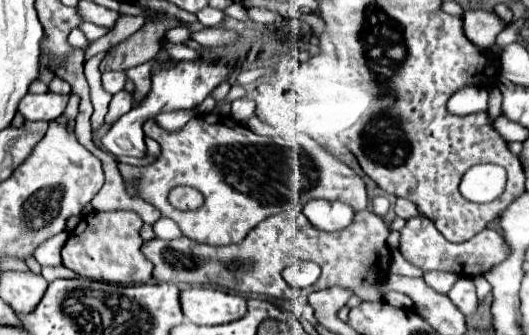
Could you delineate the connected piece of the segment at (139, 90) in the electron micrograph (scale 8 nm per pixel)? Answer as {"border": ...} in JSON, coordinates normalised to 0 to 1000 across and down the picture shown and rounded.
{"border":[[[272,185],[257,203],[246,203],[242,239],[253,251],[253,307],[259,310],[265,299],[284,275],[284,209],[287,209],[287,185]]]}

